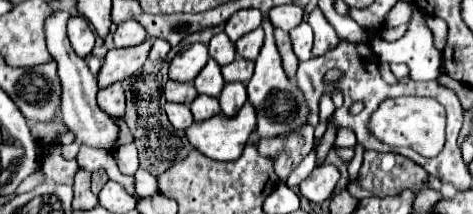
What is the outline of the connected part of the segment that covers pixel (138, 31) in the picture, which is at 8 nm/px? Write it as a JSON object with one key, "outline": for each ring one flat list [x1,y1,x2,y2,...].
{"outline":[[127,20,123,24,117,26,113,40,115,40,115,48,127,48,127,46,137,46,147,38,145,28,141,28,141,24,137,20]]}

